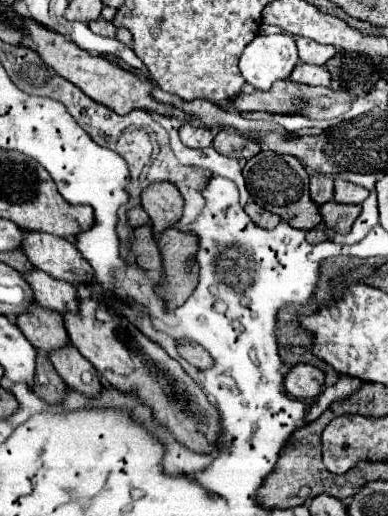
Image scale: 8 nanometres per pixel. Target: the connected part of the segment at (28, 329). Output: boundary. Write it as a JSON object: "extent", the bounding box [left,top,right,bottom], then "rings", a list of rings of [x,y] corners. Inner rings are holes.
{"extent":[18,303,70,353],"rings":[[[38,303],[32,305],[28,315],[18,315],[18,327],[26,335],[26,339],[40,353],[52,353],[70,343],[64,317],[56,315],[56,311],[48,311]]]}

